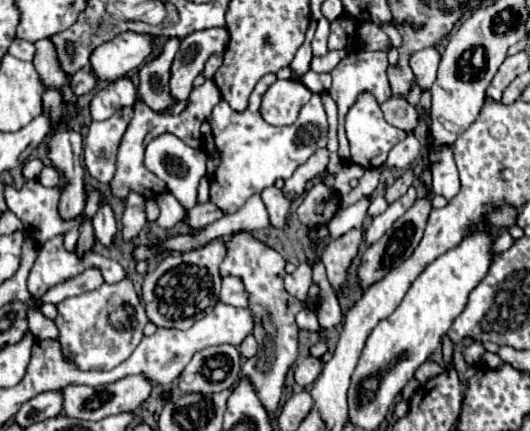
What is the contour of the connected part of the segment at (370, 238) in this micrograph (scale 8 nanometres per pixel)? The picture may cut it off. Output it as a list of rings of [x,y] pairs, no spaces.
[[[411,186],[403,198],[399,198],[395,204],[391,204],[381,216],[373,218],[373,222],[371,222],[369,228],[365,230],[365,244],[367,244],[367,246],[375,244],[375,242],[393,226],[393,222],[395,222],[399,216],[403,216],[409,206],[413,206],[415,200],[417,200],[417,192],[415,192],[415,188]]]

